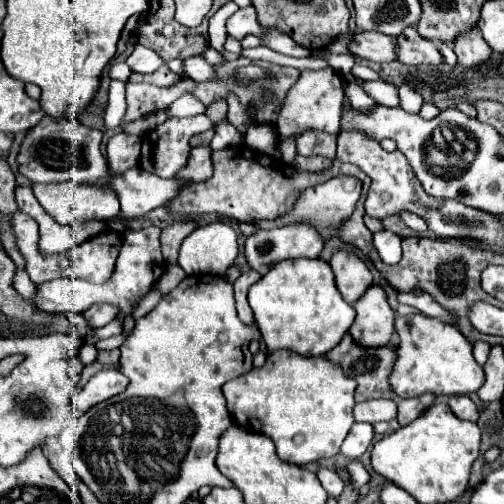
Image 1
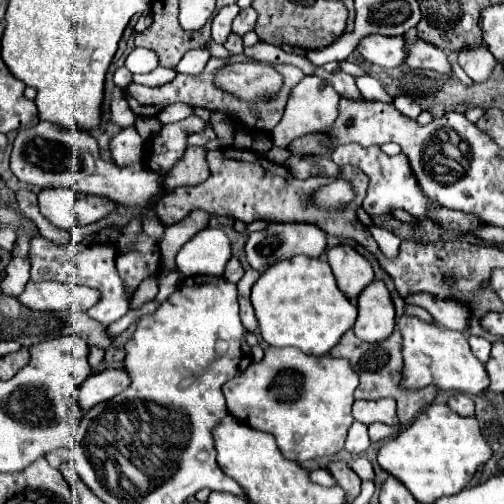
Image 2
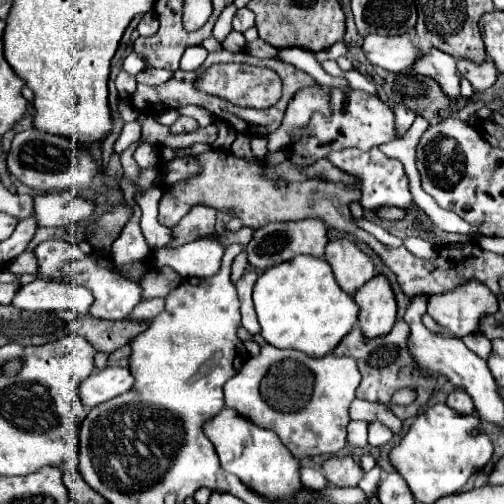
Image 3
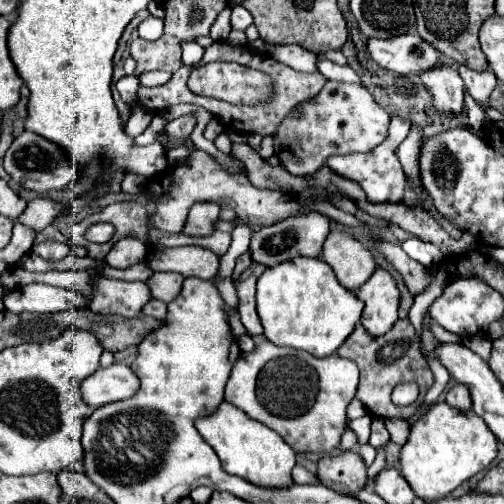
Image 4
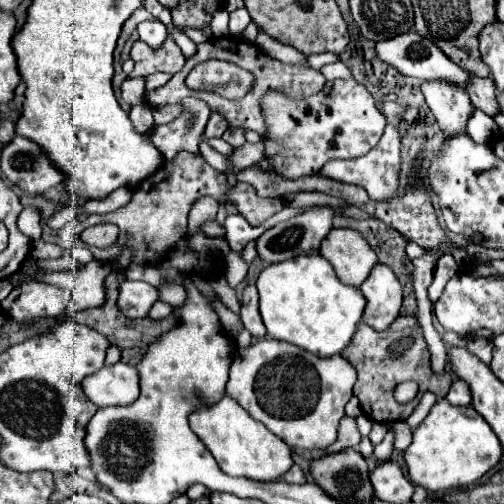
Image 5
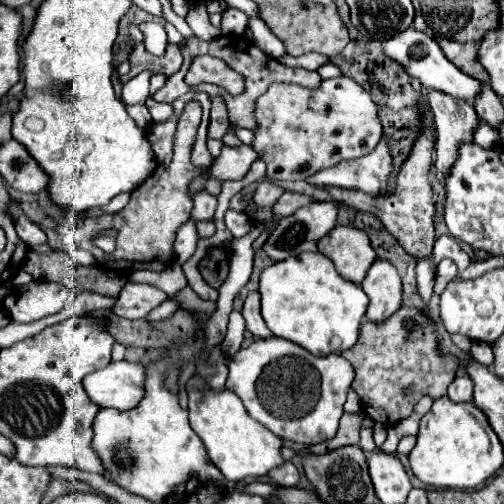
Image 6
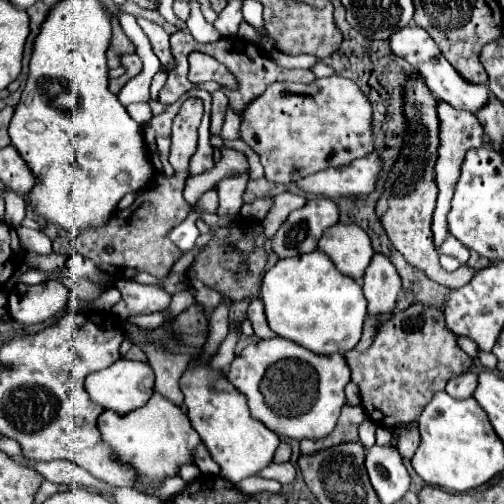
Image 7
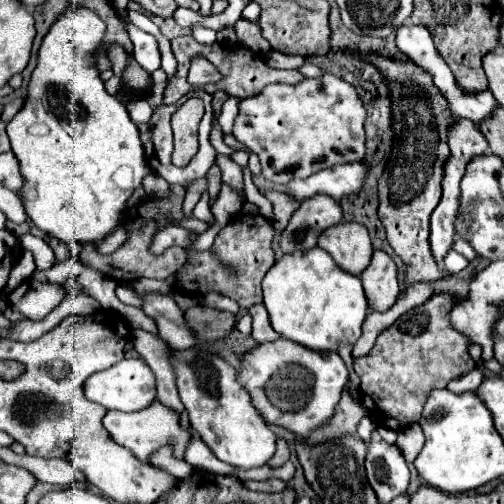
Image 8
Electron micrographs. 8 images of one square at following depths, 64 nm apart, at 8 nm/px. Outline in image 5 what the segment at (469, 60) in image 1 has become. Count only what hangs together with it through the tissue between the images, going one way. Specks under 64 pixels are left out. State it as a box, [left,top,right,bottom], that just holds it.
[466,72,498,116]

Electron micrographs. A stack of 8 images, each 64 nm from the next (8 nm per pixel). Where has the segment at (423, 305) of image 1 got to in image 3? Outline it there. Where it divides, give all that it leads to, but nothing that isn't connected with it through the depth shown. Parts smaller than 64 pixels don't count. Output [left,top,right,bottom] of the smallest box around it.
[428,280,496,338]

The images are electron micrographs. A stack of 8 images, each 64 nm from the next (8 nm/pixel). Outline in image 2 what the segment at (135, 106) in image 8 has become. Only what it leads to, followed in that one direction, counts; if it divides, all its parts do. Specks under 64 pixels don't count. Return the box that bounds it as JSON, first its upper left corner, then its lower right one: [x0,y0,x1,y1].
[110,126,144,168]

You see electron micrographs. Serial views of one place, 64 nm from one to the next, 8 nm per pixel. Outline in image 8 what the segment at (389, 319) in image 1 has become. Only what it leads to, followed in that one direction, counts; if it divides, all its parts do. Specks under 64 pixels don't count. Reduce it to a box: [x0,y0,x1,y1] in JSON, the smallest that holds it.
[360,250,400,312]

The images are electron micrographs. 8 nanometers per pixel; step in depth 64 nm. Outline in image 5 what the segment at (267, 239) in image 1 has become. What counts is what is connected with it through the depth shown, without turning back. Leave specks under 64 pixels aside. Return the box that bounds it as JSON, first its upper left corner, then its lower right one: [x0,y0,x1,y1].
[256,206,332,264]

